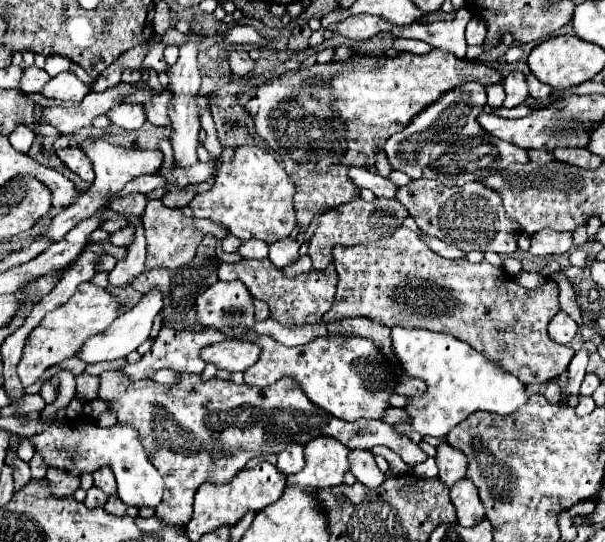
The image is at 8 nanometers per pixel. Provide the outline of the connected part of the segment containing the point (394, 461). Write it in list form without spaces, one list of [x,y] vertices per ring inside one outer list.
[[[378,445],[372,447],[370,451],[372,451],[374,455],[381,455],[382,457],[384,457],[389,464],[390,470],[393,471],[396,476],[403,475],[408,472],[408,465],[404,463],[402,458],[390,448]]]

